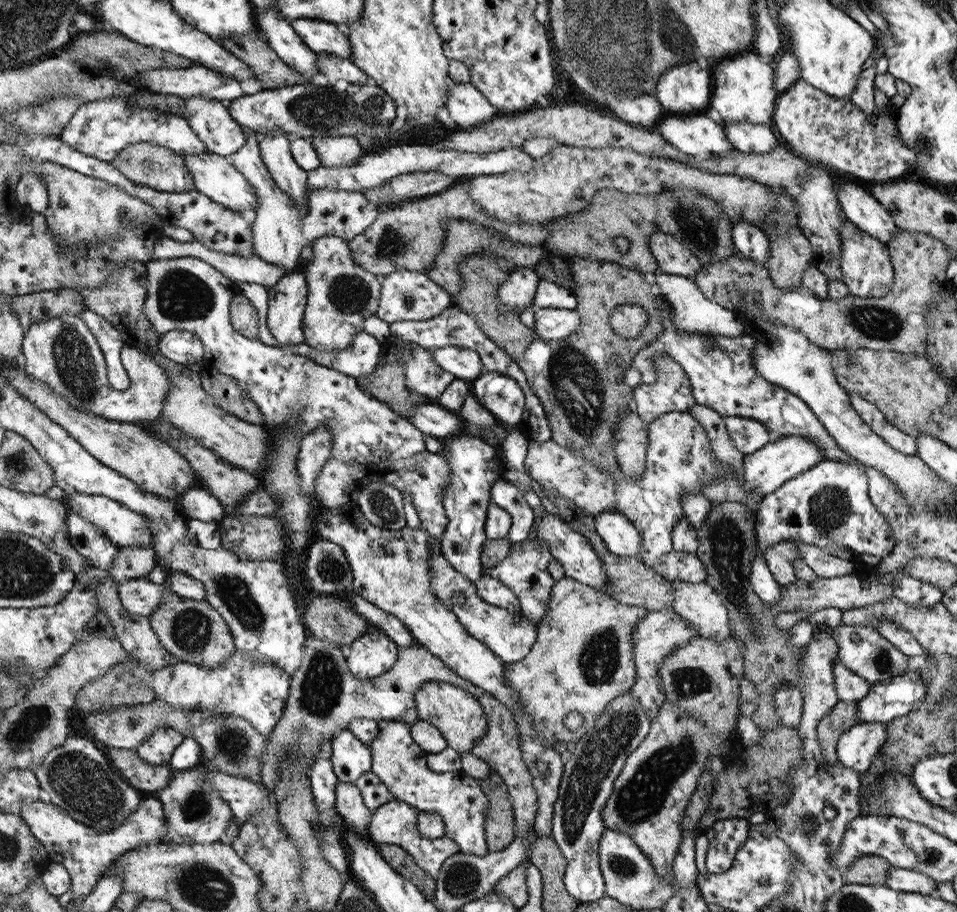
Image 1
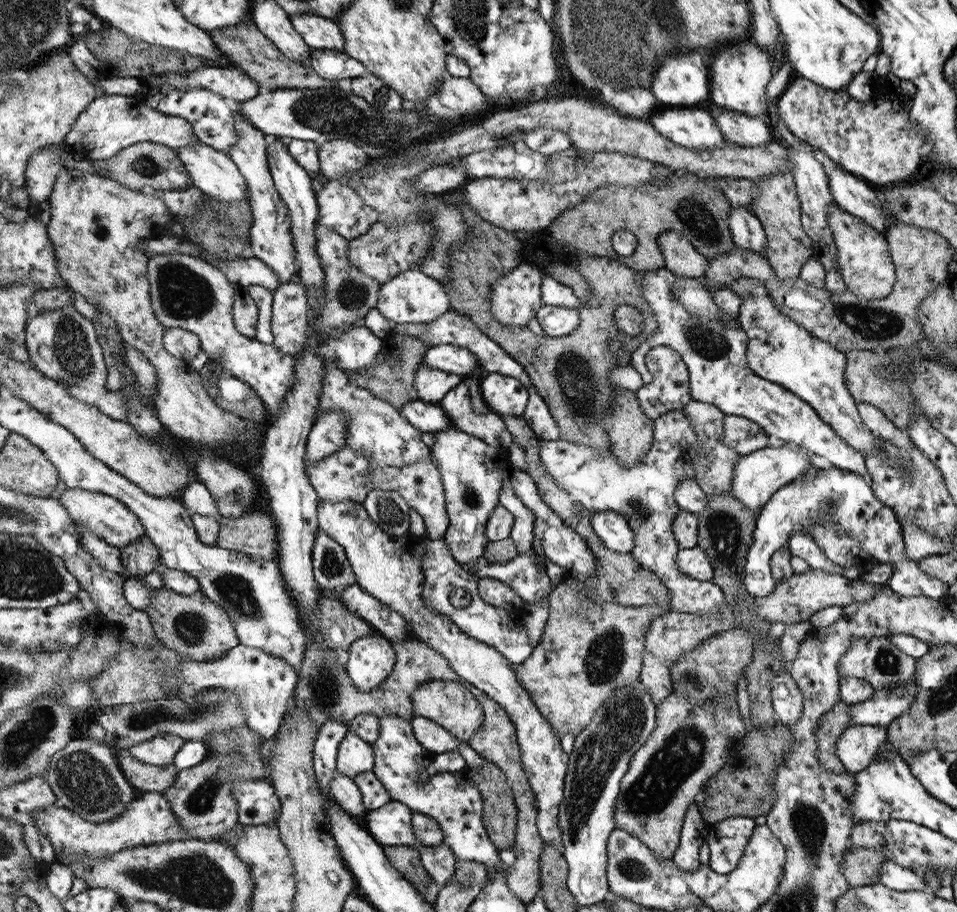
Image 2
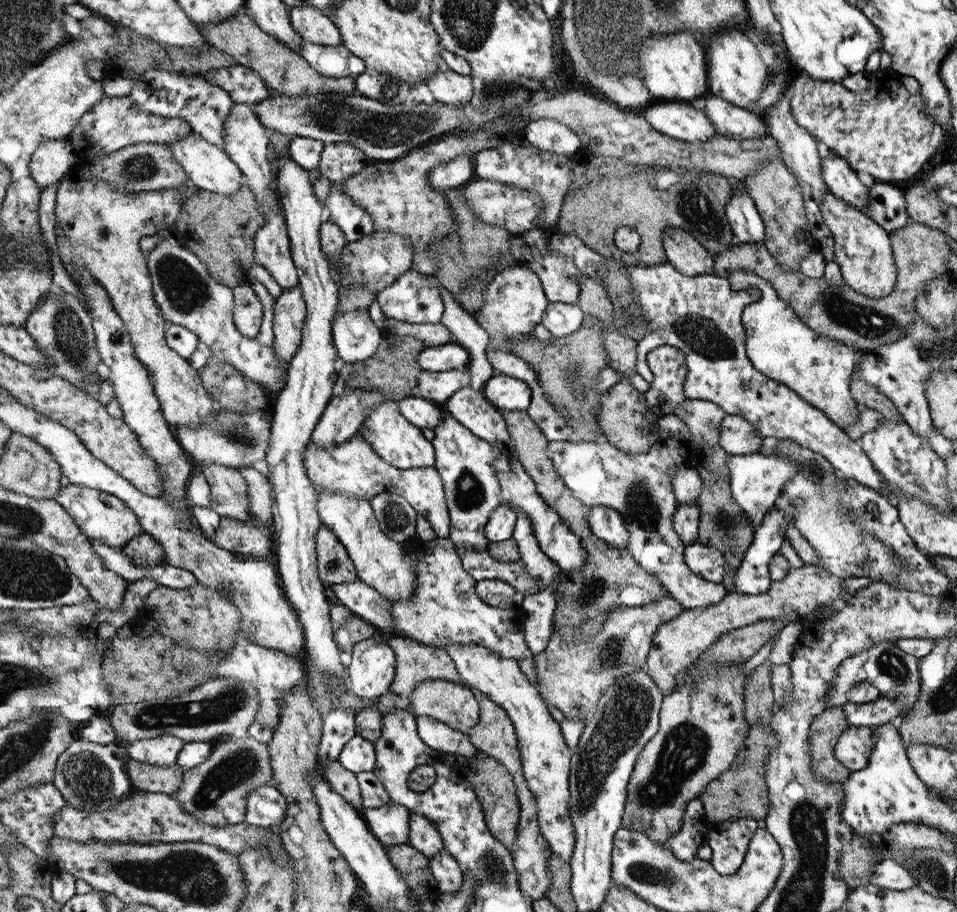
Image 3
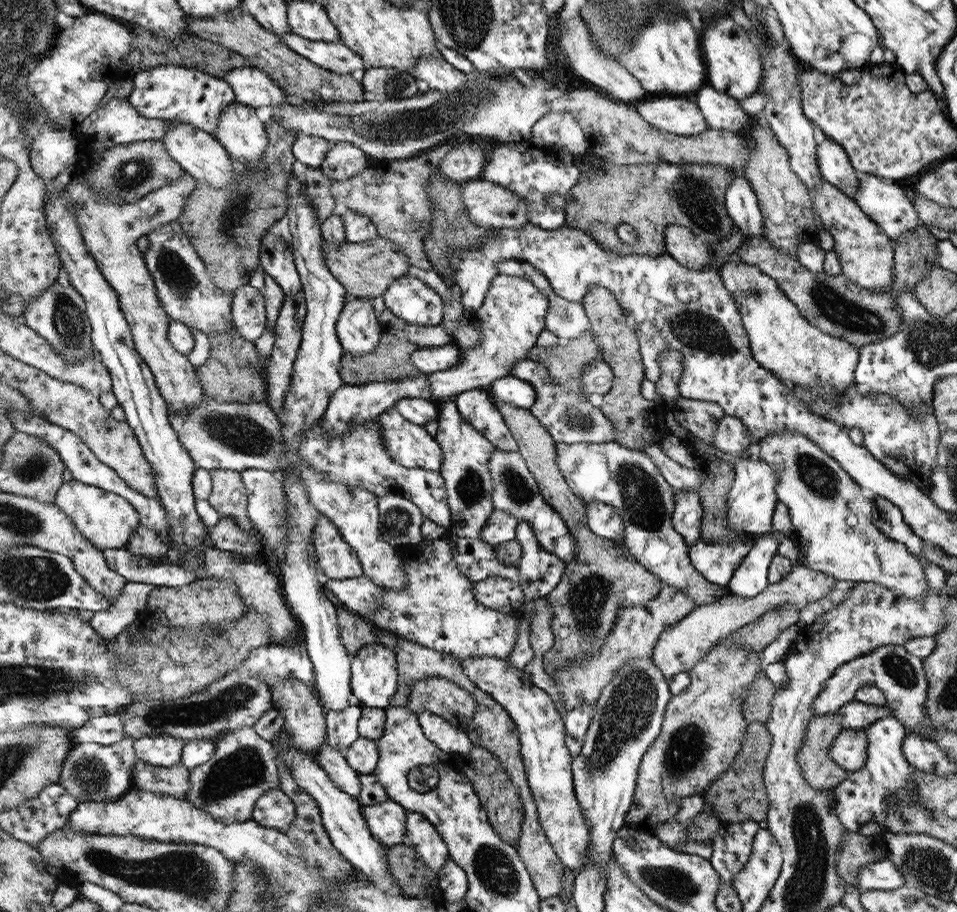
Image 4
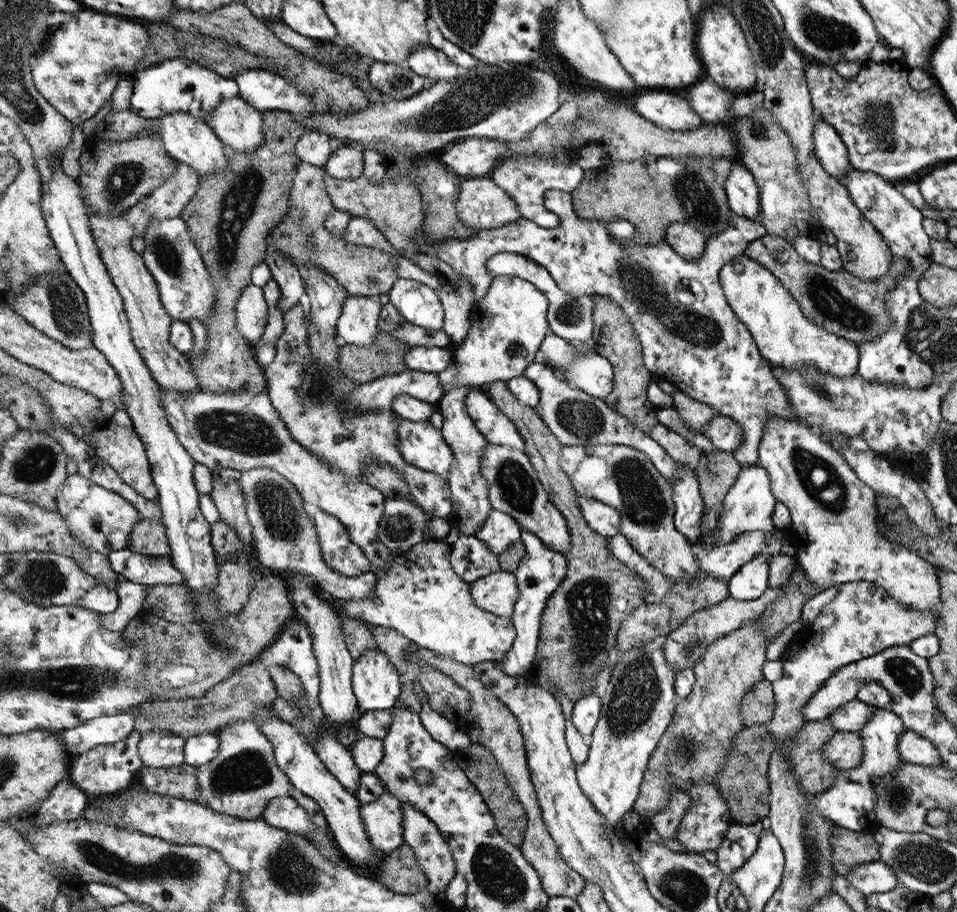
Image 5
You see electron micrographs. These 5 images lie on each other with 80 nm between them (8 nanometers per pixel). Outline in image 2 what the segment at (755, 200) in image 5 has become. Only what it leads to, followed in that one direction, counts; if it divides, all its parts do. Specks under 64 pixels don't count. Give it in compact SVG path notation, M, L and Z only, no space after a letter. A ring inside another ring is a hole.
M745 206L731 208L729 227L736 246L756 253L765 253L767 233L759 217L750 208Z

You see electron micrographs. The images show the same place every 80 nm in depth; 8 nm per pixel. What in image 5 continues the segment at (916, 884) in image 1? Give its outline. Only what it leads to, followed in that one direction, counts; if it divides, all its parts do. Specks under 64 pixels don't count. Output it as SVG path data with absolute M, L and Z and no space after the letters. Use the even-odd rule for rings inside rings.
M882 860L853 866L846 880L865 896L875 892L890 892L899 884L896 874Z

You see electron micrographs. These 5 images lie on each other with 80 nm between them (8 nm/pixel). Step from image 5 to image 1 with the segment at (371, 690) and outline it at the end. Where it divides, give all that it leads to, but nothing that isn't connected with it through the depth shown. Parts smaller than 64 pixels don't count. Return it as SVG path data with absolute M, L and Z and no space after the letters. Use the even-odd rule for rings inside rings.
M377 628L360 636L346 649L348 669L359 679L378 679L395 667L398 646Z

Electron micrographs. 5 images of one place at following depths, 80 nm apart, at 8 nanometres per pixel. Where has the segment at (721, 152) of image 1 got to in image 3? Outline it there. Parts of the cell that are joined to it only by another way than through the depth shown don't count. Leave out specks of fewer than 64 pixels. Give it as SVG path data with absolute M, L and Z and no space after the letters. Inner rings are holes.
M688 101L651 104L640 114L660 133L688 143L706 142L717 134L700 105Z

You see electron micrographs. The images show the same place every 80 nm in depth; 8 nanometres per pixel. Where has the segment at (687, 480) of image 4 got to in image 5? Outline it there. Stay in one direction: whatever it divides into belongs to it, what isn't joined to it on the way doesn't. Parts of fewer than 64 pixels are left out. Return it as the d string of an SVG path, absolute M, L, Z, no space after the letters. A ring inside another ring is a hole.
M546 363L529 364L527 370L523 372L523 376L535 381L536 388L540 390L540 402L534 409L563 446L626 445L647 454L655 463L655 467L670 483L677 478L679 464L658 442L636 428L626 416L608 408L604 399L598 400L598 398L582 392L579 388L572 387Z

